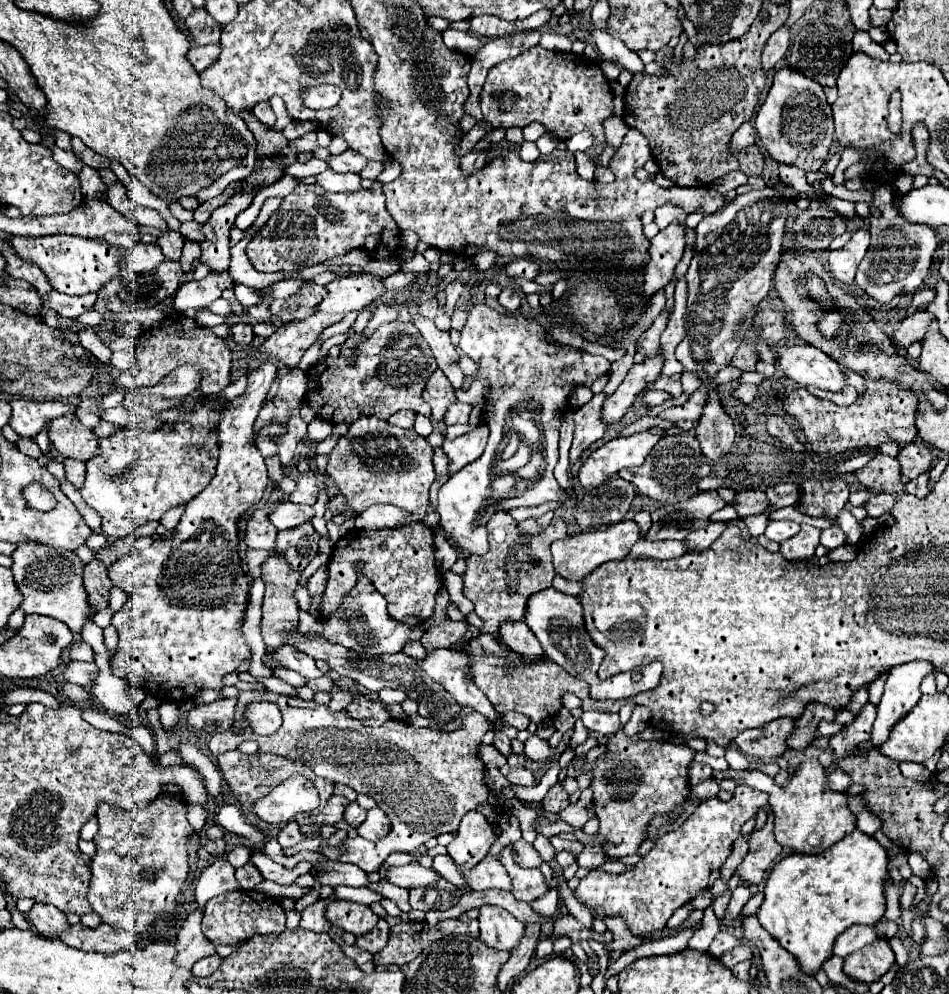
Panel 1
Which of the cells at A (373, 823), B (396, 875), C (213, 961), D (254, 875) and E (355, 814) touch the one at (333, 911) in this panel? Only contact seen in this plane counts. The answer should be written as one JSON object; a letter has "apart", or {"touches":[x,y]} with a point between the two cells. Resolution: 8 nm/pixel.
{"A":"apart","B":"apart","C":"apart","D":"apart","E":"apart"}

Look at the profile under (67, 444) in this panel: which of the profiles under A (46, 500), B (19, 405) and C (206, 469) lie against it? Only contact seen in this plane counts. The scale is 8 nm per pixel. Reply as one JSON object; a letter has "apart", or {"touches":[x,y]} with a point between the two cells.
{"A":"apart","B":{"touches":[60,417]},"C":{"touches":[96,453]}}

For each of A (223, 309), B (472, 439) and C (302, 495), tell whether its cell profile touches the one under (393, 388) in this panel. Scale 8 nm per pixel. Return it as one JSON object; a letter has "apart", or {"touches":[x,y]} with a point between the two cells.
{"A":"apart","B":"apart","C":"apart"}

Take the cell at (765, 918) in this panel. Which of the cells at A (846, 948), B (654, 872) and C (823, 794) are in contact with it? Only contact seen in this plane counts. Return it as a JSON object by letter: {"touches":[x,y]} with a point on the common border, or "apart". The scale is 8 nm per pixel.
{"A":{"touches":[846,929]},"B":"apart","C":{"touches":[824,849]}}

